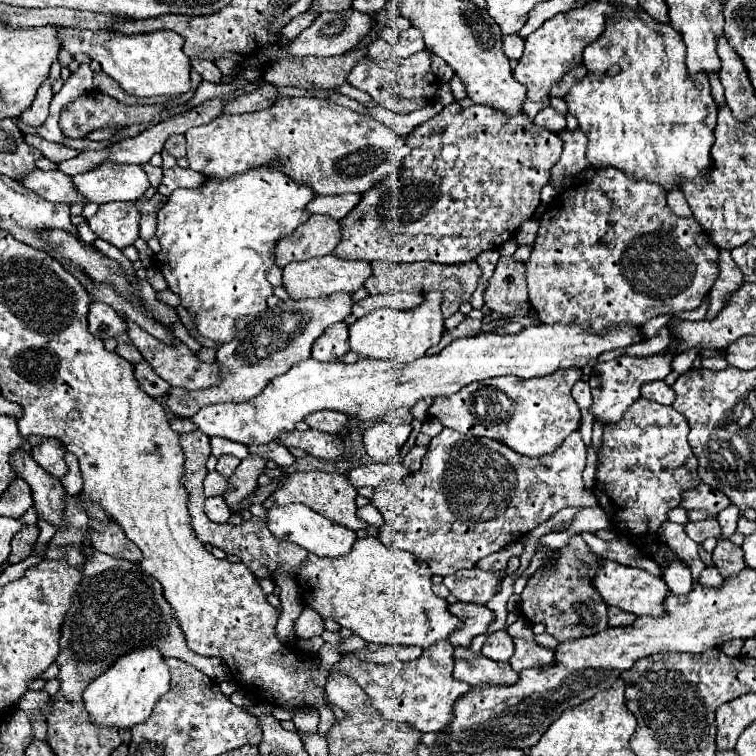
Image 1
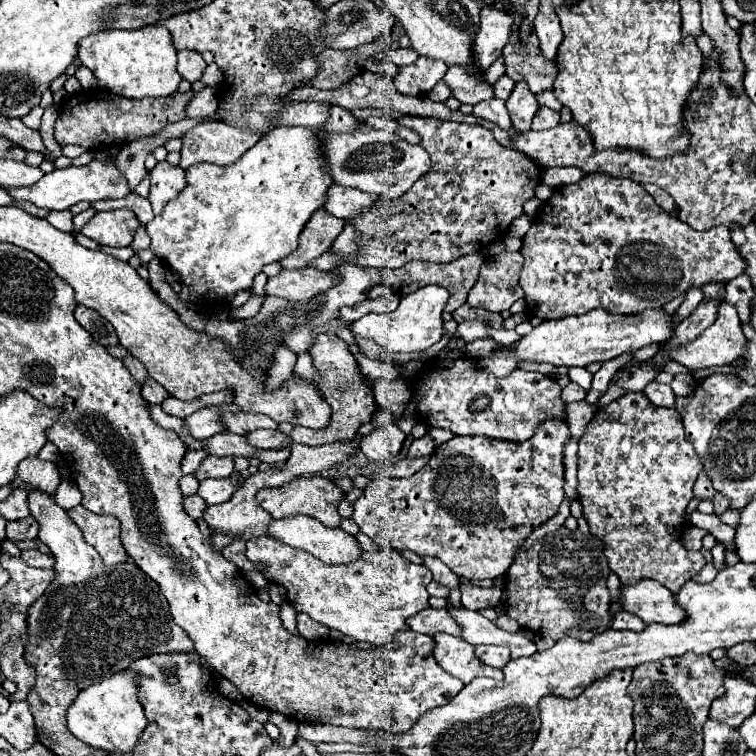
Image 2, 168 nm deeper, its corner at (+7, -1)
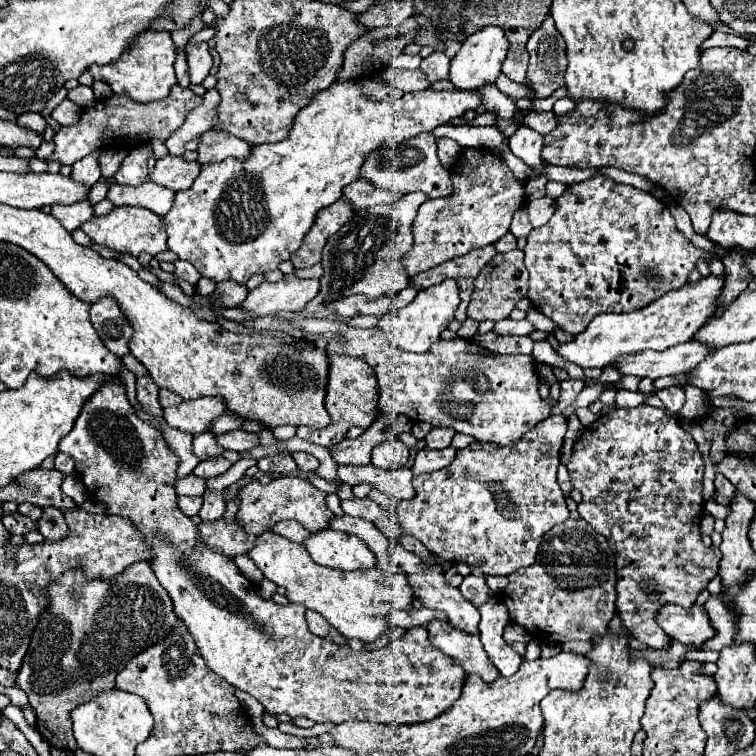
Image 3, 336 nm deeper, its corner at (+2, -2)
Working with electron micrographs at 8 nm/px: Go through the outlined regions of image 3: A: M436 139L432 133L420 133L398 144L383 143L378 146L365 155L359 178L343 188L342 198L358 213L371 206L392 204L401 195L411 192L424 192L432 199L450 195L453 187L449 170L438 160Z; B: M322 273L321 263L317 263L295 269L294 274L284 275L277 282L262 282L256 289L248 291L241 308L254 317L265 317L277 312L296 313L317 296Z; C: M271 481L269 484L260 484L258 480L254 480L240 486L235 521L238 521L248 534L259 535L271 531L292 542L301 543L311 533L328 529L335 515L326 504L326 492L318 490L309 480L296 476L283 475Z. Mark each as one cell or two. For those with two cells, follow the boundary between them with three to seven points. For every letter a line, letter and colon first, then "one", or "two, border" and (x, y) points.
A: two, border (359, 178), (362, 177), (378, 188), (395, 192), (399, 196)
B: two, border (294, 273), (298, 277), (318, 279)
C: two, border (271, 530), (282, 519), (294, 519), (310, 533)

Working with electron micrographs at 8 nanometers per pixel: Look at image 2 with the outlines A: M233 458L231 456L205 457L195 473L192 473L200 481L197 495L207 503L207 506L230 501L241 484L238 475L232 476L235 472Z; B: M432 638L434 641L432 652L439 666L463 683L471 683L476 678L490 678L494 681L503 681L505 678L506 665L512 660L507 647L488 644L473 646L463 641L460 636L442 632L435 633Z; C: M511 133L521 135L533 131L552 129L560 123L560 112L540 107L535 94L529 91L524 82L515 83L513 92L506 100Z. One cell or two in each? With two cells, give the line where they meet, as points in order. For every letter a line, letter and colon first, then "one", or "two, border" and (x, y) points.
A: two, border (231, 476), (210, 477), (200, 481)
B: two, border (475, 646), (474, 653), (484, 664), (504, 670)
C: two, border (540, 107), (532, 117), (531, 129)

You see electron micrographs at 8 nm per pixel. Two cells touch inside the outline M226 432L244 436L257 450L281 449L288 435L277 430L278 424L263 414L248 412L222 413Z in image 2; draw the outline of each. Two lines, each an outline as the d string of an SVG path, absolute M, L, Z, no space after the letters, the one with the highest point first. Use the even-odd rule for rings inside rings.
M248 412L222 413L222 420L226 424L226 432L244 436L257 429L277 430L278 424L263 414Z
M257 429L246 433L244 438L250 445L254 445L257 450L281 449L288 435L280 433L279 430Z

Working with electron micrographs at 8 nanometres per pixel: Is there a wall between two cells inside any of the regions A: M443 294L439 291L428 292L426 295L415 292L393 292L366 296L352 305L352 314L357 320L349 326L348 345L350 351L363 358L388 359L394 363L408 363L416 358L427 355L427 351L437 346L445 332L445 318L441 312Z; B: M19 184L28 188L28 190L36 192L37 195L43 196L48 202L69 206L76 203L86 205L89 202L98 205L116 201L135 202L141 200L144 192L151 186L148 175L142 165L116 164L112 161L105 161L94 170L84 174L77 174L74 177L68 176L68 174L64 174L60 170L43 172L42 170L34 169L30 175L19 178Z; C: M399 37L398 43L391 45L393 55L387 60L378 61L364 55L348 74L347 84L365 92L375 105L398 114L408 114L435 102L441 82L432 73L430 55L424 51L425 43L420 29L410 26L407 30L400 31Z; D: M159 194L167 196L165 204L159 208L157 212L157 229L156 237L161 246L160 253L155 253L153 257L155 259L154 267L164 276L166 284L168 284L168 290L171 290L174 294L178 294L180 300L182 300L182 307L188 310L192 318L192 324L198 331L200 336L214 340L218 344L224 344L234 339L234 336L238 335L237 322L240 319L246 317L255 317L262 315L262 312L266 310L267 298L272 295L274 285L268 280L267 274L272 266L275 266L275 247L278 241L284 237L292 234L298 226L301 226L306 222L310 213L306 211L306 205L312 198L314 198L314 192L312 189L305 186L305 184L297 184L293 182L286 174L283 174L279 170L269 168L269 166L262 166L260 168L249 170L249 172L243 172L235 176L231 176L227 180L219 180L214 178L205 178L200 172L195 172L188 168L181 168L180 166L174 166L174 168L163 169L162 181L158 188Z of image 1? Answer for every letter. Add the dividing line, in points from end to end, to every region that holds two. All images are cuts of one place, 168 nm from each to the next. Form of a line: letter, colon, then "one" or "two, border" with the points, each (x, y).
A: two, border (424, 295), (423, 300), (411, 309), (377, 307), (357, 318)
B: two, border (72, 177), (71, 179), (75, 187), (88, 202)
C: two, border (423, 50), (415, 51), (407, 57), (393, 55)
D: two, border (207, 179), (196, 188), (179, 188), (167, 197)

